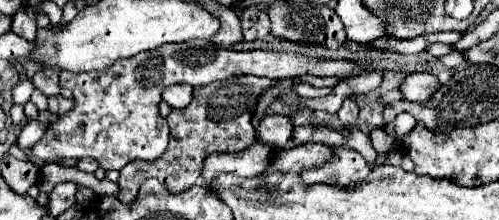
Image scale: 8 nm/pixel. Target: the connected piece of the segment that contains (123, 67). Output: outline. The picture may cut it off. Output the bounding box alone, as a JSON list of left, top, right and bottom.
[33,41,367,171]

